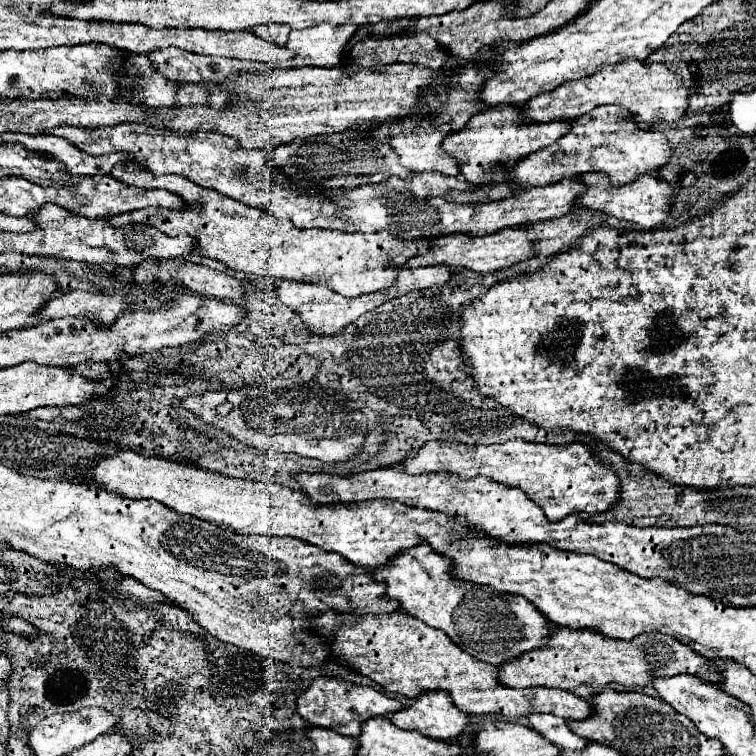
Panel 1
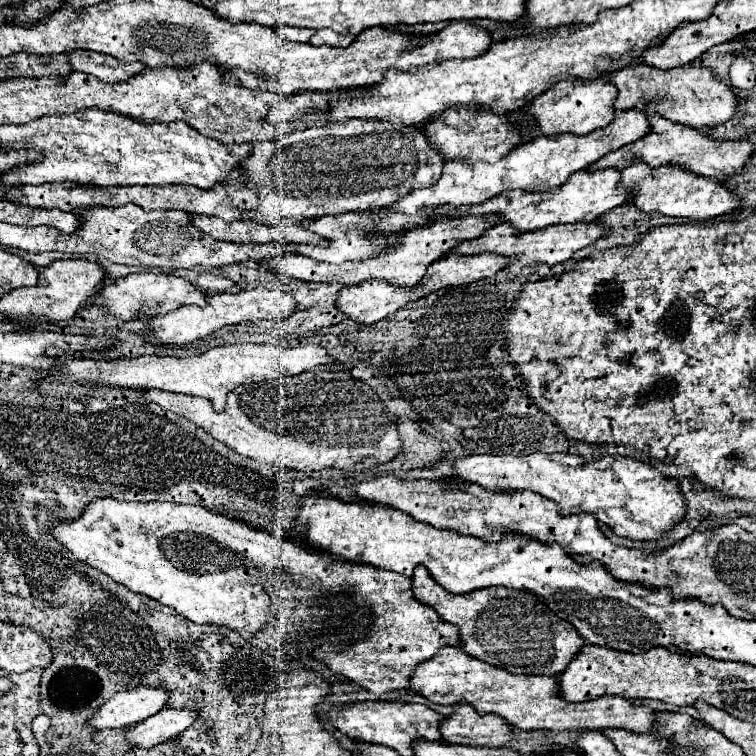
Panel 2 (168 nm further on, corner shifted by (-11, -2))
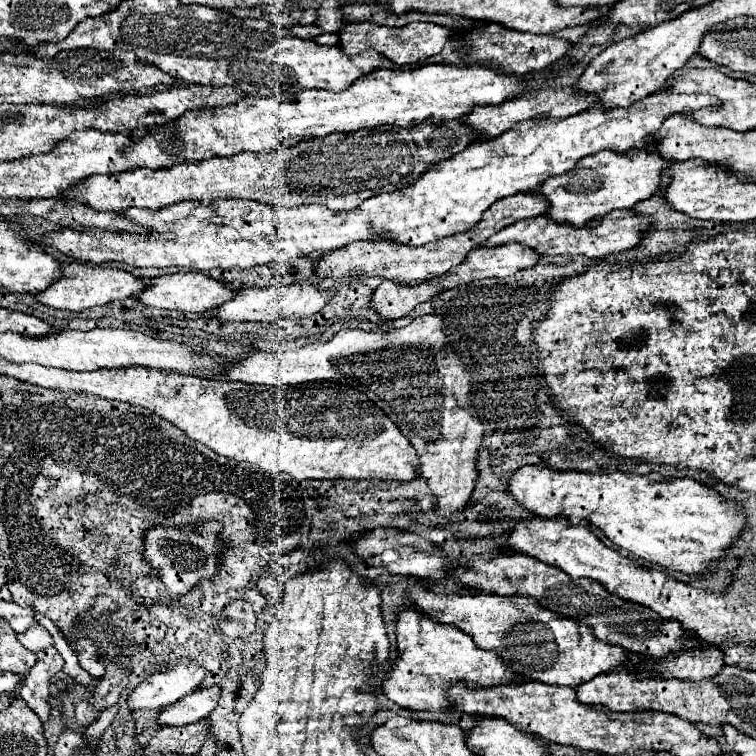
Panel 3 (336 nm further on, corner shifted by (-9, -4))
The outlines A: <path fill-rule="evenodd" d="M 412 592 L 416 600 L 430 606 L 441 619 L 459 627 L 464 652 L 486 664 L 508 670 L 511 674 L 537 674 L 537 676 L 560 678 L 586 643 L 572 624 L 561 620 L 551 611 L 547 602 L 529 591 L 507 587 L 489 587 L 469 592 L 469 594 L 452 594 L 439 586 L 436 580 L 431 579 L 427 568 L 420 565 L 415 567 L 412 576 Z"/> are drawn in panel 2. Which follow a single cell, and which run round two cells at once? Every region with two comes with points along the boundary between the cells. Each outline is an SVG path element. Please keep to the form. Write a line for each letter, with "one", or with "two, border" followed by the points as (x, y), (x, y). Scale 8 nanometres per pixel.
A: one

